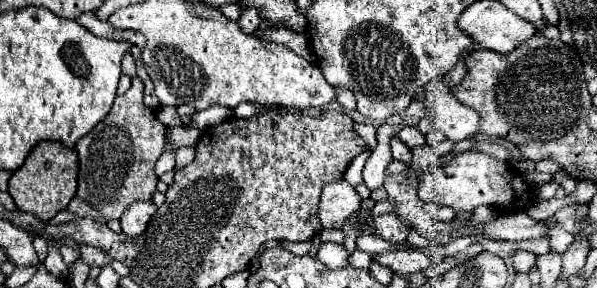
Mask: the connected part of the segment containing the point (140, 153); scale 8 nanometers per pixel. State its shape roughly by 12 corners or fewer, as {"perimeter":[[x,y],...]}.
{"perimeter":[[143,82],[75,150],[77,196],[105,220],[151,200],[163,124]]}

